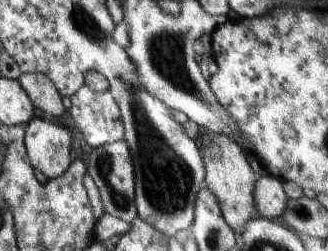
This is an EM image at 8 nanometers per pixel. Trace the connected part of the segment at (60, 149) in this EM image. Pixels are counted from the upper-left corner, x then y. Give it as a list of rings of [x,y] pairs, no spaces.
[[[36,116],[25,125],[25,148],[34,170],[41,171],[48,179],[59,178],[75,158],[70,147],[72,138],[66,126],[52,123]]]

